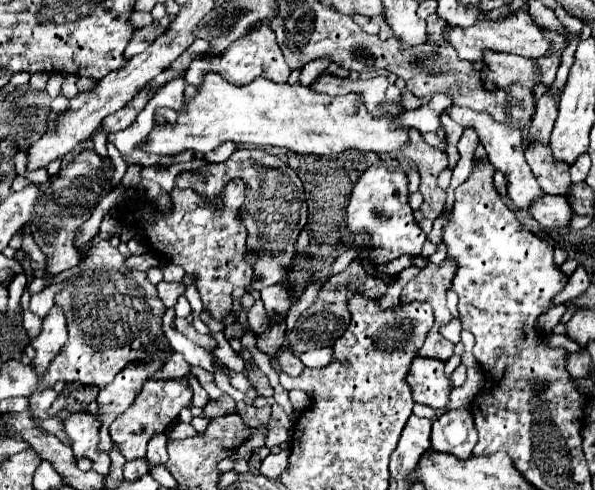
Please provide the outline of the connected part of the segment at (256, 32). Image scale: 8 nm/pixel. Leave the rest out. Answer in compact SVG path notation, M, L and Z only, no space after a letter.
M257 25L257 29L253 29L253 33L245 33L245 37L241 37L241 41L233 41L233 45L229 45L229 49L221 57L215 57L211 61L195 59L185 73L185 81L191 85L201 85L201 77L207 73L207 69L217 71L225 81L231 81L233 85L247 85L259 75L267 77L271 81L277 81L277 83L287 83L287 77L291 73L279 45L277 45L275 33L271 31L269 25Z

